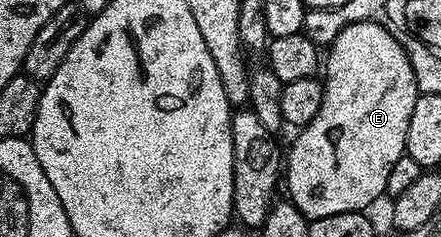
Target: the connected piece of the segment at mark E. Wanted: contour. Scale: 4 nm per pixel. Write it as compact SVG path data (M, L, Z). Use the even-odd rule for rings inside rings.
M359 21L358 23L348 24L343 28L327 48L322 71L324 78L322 83L324 86L322 106L319 107L318 113L314 115L314 119L297 132L299 134L293 141L289 153L287 150L284 161L284 188L286 187L288 191L288 193L286 193L287 198L293 205L298 207L304 217L307 217L310 221L325 218L329 215L363 212L367 210L366 207L372 204L380 195L382 197L385 194L389 183L390 169L400 157L405 156L406 132L409 126L411 112L414 111L414 103L417 102L420 94L413 65L410 63L409 56L406 55L405 49L376 21Z

